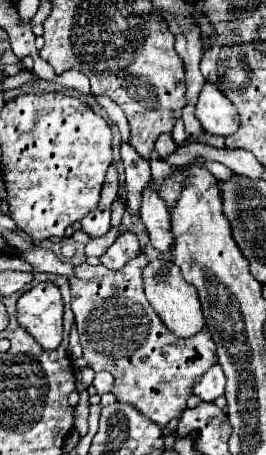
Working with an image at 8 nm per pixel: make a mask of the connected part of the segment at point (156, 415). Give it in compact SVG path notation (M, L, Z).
M145 253L131 259L131 263L127 263L127 267L123 267L121 271L109 271L103 265L99 267L91 267L87 263L77 265L75 273L69 277L71 295L73 295L71 309L75 313L79 341L83 347L83 359L89 363L89 367L93 371L109 371L115 377L111 393L117 397L119 403L133 405L147 419L151 419L159 427L165 427L171 419L183 413L195 379L199 379L203 371L207 371L217 363L217 355L215 355L215 343L207 329L195 333L193 337L183 339L173 335L165 327L165 323L153 311L153 307L149 305L143 293L141 271L145 265L147 265Z

